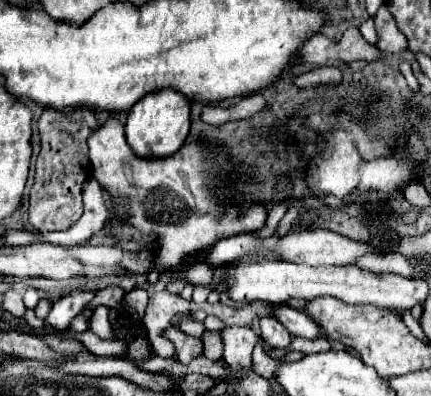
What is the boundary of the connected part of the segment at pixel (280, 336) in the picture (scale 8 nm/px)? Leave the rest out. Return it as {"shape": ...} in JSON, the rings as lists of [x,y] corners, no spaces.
{"shape":[[[274,316],[260,318],[260,338],[274,348],[288,348],[292,342],[290,332]]]}

